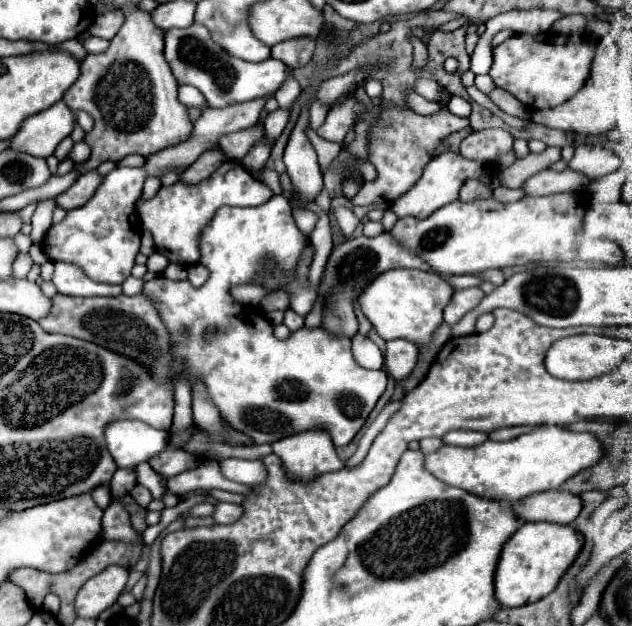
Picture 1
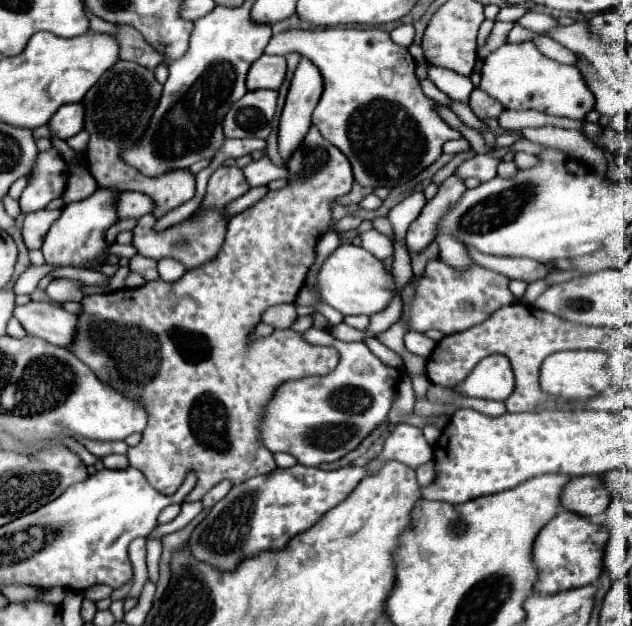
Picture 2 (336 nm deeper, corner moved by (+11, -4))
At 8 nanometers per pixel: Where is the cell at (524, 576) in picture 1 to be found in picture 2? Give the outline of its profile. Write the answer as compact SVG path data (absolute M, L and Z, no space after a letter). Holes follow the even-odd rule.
M567 510L557 512L533 542L533 564L537 570L533 592L559 594L561 590L593 584L603 568L605 542L607 542L607 532L601 526L591 524L587 518Z

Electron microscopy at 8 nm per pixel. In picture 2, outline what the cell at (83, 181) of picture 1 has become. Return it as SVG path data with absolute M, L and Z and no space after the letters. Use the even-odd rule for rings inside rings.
M61 208L39 210L39 212L27 214L23 220L23 242L25 242L25 246L27 248L41 248L47 230L59 218L59 214L61 214Z

